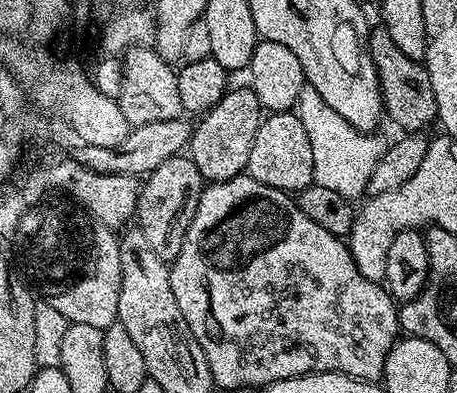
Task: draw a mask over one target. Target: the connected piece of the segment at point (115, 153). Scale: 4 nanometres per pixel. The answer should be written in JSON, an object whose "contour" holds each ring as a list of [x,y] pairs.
{"contour":[[[188,118],[171,121],[151,121],[147,125],[130,126],[127,137],[121,138],[119,145],[84,145],[81,152],[75,155],[78,163],[85,164],[89,170],[100,175],[132,175],[144,177],[149,175],[163,161],[182,154],[188,148],[189,136],[193,133],[194,124]]]}

